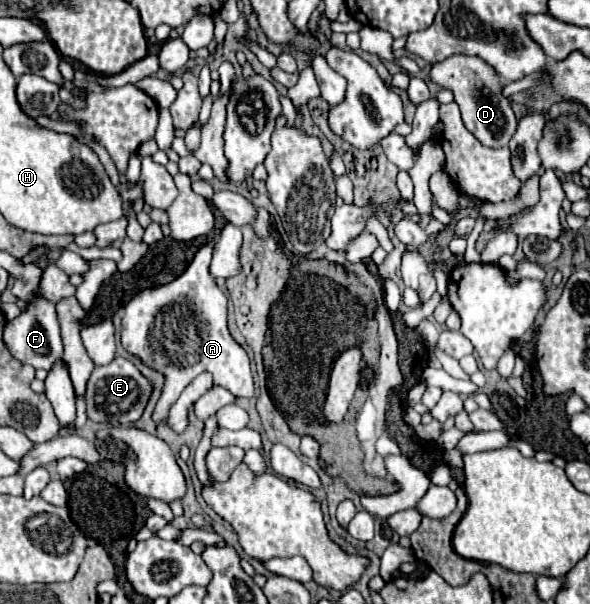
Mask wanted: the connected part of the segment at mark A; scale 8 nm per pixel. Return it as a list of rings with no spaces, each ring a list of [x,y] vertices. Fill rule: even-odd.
[[[205,243],[183,275],[167,285],[143,289],[125,305],[121,319],[121,343],[125,351],[159,371],[165,379],[153,411],[155,423],[167,419],[169,409],[183,389],[203,371],[213,375],[213,387],[225,387],[239,397],[255,393],[249,355],[227,329],[227,297],[209,273],[211,255],[213,243]]]

